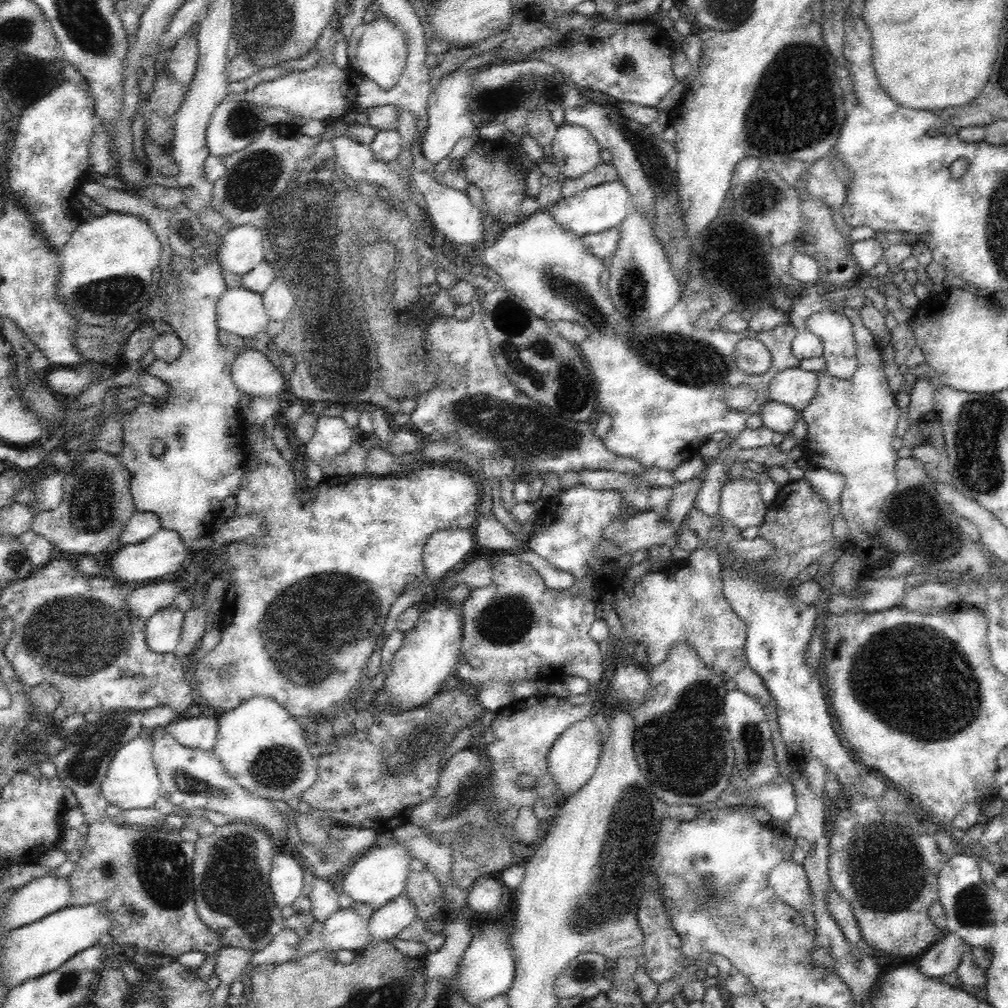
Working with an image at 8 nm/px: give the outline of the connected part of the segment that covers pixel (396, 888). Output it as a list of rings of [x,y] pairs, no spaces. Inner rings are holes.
[[[392,838],[390,844],[376,846],[374,850],[364,852],[356,864],[348,867],[348,872],[343,879],[343,892],[354,902],[367,904],[376,911],[389,900],[402,894],[410,872],[408,868],[410,860],[411,856],[408,851],[396,841],[396,838]]]

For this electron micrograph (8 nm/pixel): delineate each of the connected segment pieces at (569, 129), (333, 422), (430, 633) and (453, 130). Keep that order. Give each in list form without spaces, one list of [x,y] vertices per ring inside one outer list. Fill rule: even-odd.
[[[564,124],[557,128],[550,158],[559,166],[565,180],[574,180],[601,162],[600,150],[602,148],[586,127]]]
[[[319,416],[312,438],[305,444],[306,456],[324,465],[324,477],[334,476],[330,462],[346,452],[356,441],[346,421],[338,416]]]
[[[447,602],[422,611],[416,626],[405,634],[402,646],[394,653],[392,670],[384,678],[384,694],[390,704],[406,711],[430,702],[441,692],[446,679],[457,674],[462,640],[463,621],[458,606]]]
[[[470,69],[467,72],[457,70],[450,76],[446,76],[427,100],[428,123],[424,133],[422,153],[426,160],[430,160],[434,165],[452,153],[458,140],[466,136],[479,137],[479,128],[473,123],[472,114],[468,109],[468,99],[466,99],[466,94],[472,89],[474,74],[476,70]]]

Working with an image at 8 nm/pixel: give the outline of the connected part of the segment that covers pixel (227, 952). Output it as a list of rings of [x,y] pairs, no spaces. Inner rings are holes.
[[[222,946],[215,967],[215,974],[222,985],[230,985],[242,978],[254,951],[233,946]]]

